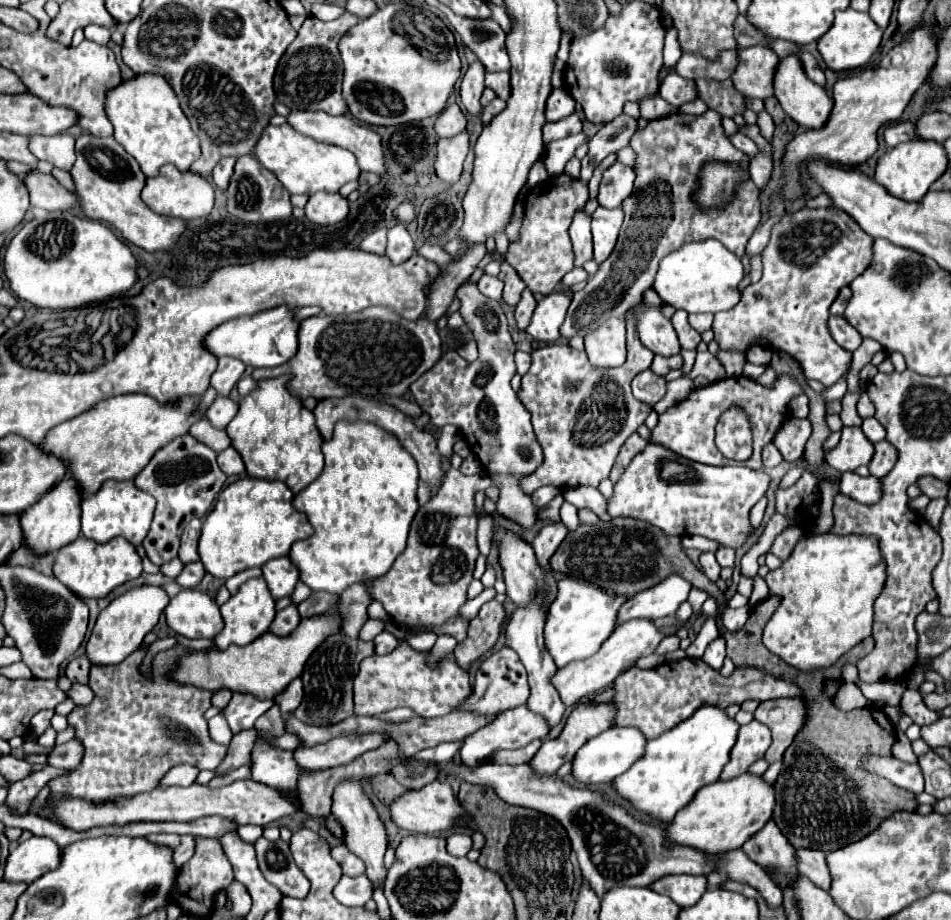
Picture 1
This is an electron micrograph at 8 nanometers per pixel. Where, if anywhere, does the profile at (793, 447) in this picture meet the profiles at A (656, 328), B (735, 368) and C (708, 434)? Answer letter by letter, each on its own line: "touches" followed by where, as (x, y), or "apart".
A: apart
B: apart
C: touches (780, 427)

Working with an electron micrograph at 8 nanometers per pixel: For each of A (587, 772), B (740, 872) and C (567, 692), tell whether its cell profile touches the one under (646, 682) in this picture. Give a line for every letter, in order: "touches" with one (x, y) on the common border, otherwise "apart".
A: touches (633, 727)
B: apart
C: touches (623, 671)

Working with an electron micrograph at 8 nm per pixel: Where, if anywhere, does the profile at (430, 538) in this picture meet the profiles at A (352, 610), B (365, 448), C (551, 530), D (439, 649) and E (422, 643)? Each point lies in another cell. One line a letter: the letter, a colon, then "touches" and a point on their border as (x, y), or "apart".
A: touches (369, 591)
B: touches (401, 551)
C: apart
D: touches (450, 635)
E: touches (432, 631)

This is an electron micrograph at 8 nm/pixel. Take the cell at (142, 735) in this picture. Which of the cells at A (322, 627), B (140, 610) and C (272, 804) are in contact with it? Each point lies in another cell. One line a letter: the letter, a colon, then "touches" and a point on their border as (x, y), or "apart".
A: touches (179, 683)
B: touches (117, 663)
C: touches (103, 805)

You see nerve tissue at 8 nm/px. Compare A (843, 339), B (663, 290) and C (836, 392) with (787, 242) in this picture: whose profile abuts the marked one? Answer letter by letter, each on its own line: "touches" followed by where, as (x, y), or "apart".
A: touches (834, 339)
B: touches (733, 307)
C: touches (836, 382)

